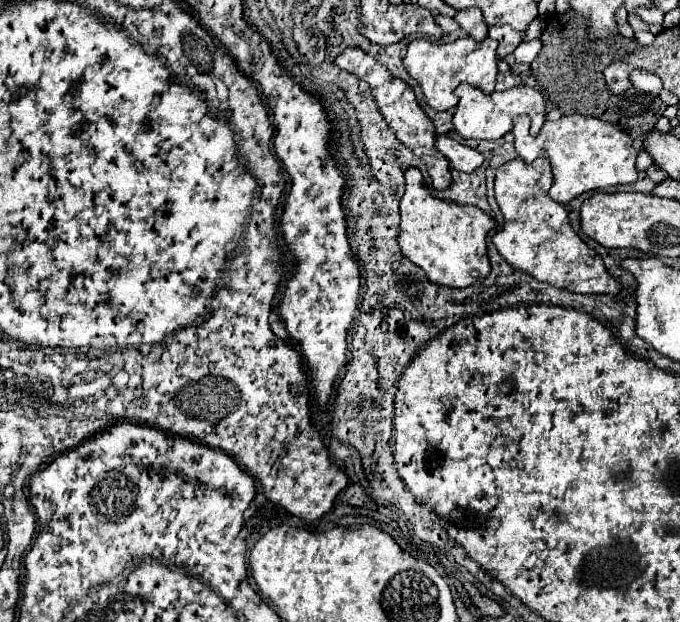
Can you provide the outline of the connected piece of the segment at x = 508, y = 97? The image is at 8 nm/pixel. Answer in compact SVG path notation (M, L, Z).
M461 83L455 89L457 97L459 97L459 105L457 111L453 115L453 125L455 131L465 137L465 139L499 139L505 133L511 131L513 127L513 117L515 115L529 115L533 121L533 135L537 135L545 123L545 99L539 91L519 85L507 91L493 91L491 95L485 95L481 89L471 87L467 83Z

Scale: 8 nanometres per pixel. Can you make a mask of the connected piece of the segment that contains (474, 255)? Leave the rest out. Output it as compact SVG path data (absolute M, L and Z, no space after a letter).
M419 169L405 171L407 189L401 199L401 235L399 245L403 255L425 271L431 283L445 287L469 287L483 281L491 273L487 257L487 233L495 221L477 207L453 205L429 193Z

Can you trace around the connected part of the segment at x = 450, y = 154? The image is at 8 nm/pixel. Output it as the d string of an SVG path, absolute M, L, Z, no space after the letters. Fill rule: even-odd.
M439 135L437 137L437 143L435 147L449 159L449 163L453 165L453 169L457 171L463 171L463 173L471 173L475 169L481 167L483 163L483 155L471 147L465 147L445 135Z

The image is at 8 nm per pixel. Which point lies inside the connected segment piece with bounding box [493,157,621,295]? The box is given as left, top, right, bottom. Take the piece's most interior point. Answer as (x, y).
(537, 238)

